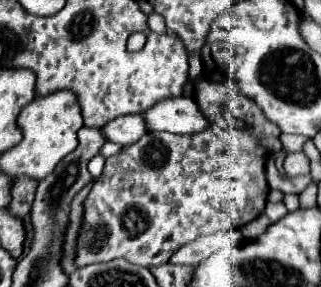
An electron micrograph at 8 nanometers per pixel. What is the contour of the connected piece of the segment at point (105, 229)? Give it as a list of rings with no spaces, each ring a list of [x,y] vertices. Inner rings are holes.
[[[201,78],[197,80],[193,98],[201,114],[209,118],[209,126],[203,132],[185,136],[149,132],[135,144],[121,148],[119,154],[107,158],[103,174],[93,182],[85,200],[85,220],[75,260],[77,266],[109,262],[115,258],[125,258],[127,262],[139,266],[165,264],[181,244],[195,240],[201,228],[203,234],[235,230],[261,214],[269,194],[265,178],[269,152],[263,146],[263,138],[279,136],[281,130],[277,124],[267,120],[261,108],[251,98],[243,96],[233,82],[212,82]],[[231,114],[235,120],[245,122],[245,128],[235,128],[231,124]]]

